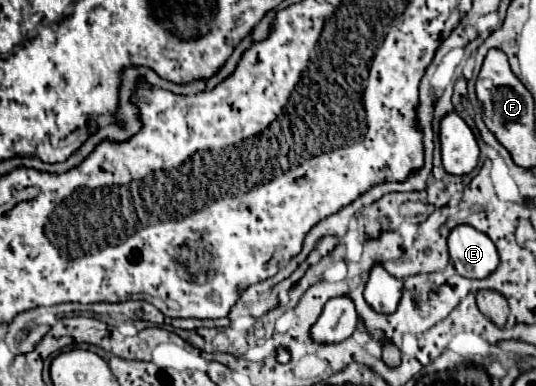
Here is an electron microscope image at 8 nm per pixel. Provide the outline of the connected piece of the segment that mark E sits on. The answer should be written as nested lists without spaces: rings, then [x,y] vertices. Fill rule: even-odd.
[[[457,226],[451,230],[449,254],[457,274],[465,278],[487,278],[499,266],[499,254],[487,234],[471,226]]]

